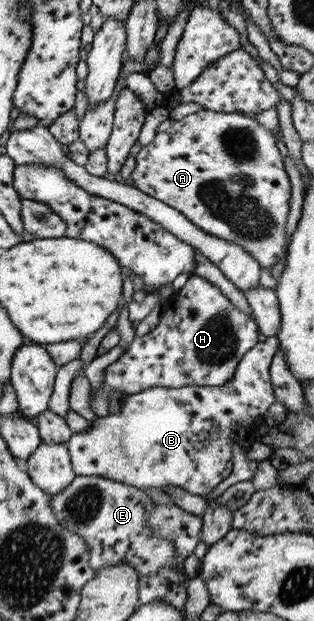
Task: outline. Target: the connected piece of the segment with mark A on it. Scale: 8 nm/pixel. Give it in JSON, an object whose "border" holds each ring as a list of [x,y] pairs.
{"border":[[[203,110],[197,111],[195,113],[188,114],[184,116],[179,121],[173,121],[171,118],[165,119],[159,126],[156,128],[155,136],[153,137],[153,140],[147,145],[147,146],[141,146],[139,151],[137,152],[137,155],[134,157],[134,161],[136,162],[134,164],[133,170],[130,172],[129,179],[132,180],[131,184],[132,187],[134,187],[137,191],[143,192],[143,194],[146,194],[147,196],[154,198],[155,200],[158,200],[159,202],[162,202],[163,204],[168,204],[171,208],[174,208],[175,210],[178,210],[189,222],[193,223],[197,228],[200,228],[203,232],[206,232],[207,234],[210,234],[211,236],[216,236],[218,239],[221,240],[227,240],[230,243],[236,244],[237,246],[241,246],[241,248],[245,249],[245,252],[248,252],[257,262],[260,268],[263,268],[263,270],[271,270],[273,268],[273,265],[280,260],[286,252],[284,251],[284,248],[287,248],[289,244],[286,243],[286,218],[290,209],[290,180],[288,179],[287,173],[285,172],[281,156],[279,155],[279,151],[277,150],[277,146],[275,145],[275,137],[272,132],[269,132],[266,128],[263,128],[256,120],[255,118],[249,118],[247,116],[242,115],[241,113],[231,113],[228,112],[213,112],[212,110]]]}

